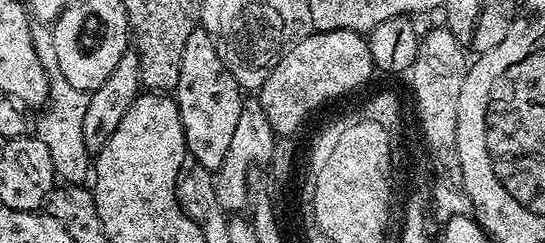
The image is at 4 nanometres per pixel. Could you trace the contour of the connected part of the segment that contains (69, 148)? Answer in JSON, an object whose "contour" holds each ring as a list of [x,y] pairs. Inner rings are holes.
{"contour":[[[31,22],[30,36],[32,45],[36,49],[36,57],[46,70],[46,80],[48,81],[48,93],[46,102],[41,108],[43,111],[42,116],[38,119],[36,137],[40,141],[44,141],[44,145],[48,145],[48,157],[52,157],[54,174],[63,184],[85,184],[92,171],[92,156],[84,145],[84,113],[88,113],[90,92],[75,89],[64,77],[64,73],[60,73],[60,65],[56,61],[54,33],[47,24]]]}

